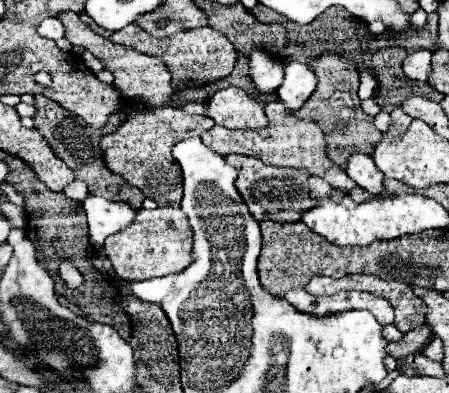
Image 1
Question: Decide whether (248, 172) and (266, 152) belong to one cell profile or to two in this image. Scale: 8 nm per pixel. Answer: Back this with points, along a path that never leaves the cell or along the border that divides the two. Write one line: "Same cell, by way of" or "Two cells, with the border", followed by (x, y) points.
Two cells, with the border (225, 157), (231, 154), (244, 154), (248, 157), (259, 158), (261, 162), (269, 166), (295, 168), (295, 170), (307, 171), (310, 175)

